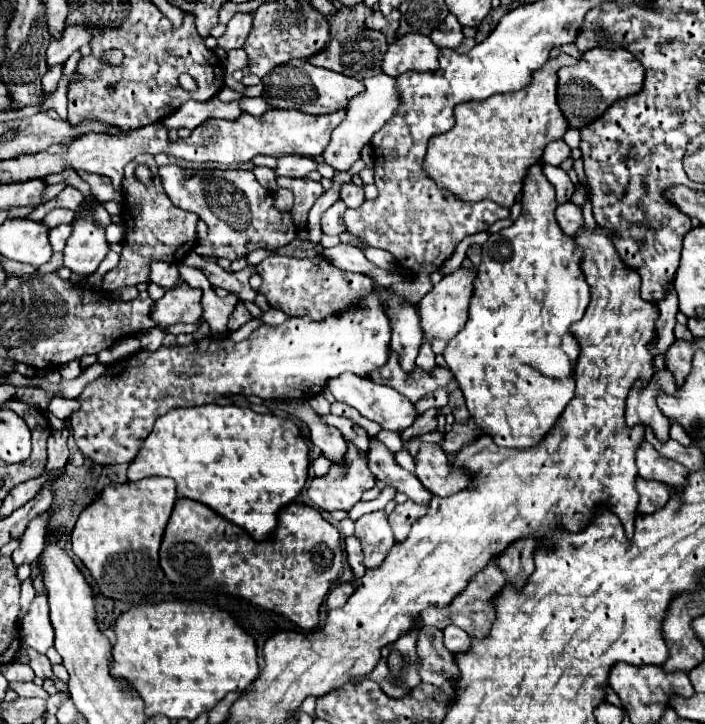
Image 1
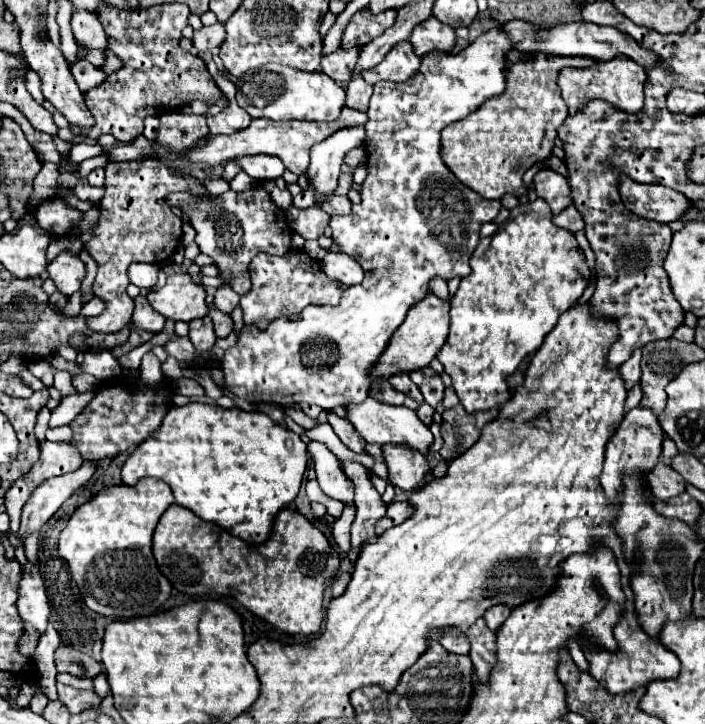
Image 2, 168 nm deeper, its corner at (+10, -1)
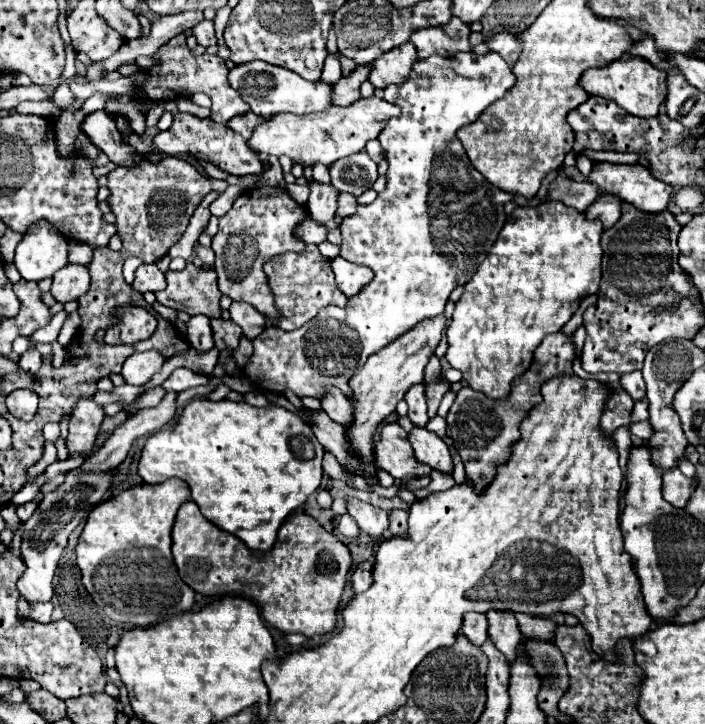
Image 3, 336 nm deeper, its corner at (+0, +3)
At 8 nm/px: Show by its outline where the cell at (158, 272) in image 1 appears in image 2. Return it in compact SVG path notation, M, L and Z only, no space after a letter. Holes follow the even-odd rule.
M130 264L128 268L128 278L134 286L138 288L154 288L158 282L158 264Z

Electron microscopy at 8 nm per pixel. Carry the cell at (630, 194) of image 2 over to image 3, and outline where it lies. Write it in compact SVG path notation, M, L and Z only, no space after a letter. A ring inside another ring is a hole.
M598 162L594 164L594 170L588 178L590 182L598 184L604 192L608 194L614 194L618 196L620 200L624 202L630 202L632 206L636 206L638 210L642 212L652 212L652 214L658 214L658 212L664 212L674 196L674 188L662 180L656 180L648 168L644 168L642 164L634 164L634 166L628 166L628 164L610 164L610 162Z

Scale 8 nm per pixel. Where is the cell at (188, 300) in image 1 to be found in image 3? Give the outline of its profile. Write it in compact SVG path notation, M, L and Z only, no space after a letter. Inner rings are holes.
M186 264L182 272L166 274L168 286L156 292L156 300L164 306L176 308L188 314L204 314L208 318L220 316L222 292L216 284L216 272L212 268L198 268Z

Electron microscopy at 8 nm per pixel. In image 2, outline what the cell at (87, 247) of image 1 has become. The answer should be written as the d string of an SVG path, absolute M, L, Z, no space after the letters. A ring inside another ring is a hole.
M62 252L56 260L48 264L48 276L56 284L56 290L64 296L72 296L80 290L80 284L86 276L82 260L70 252Z

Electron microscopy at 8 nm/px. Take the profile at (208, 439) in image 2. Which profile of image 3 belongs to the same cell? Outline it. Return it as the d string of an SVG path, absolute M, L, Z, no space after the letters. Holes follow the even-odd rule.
M194 398L170 428L154 432L142 450L138 474L148 484L160 484L178 476L190 486L192 500L200 506L204 516L218 528L232 532L248 544L250 550L266 552L276 542L276 534L284 518L306 502L306 498L320 486L322 480L322 446L312 428L296 414L280 406L256 408L246 402L206 400Z

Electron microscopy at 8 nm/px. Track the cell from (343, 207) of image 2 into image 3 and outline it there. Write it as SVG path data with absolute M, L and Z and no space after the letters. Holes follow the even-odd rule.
M342 194L340 196L340 204L338 204L338 216L340 218L344 218L344 216L350 216L352 212L356 212L356 208L358 208L358 202L356 202L356 196L352 196L352 194Z

